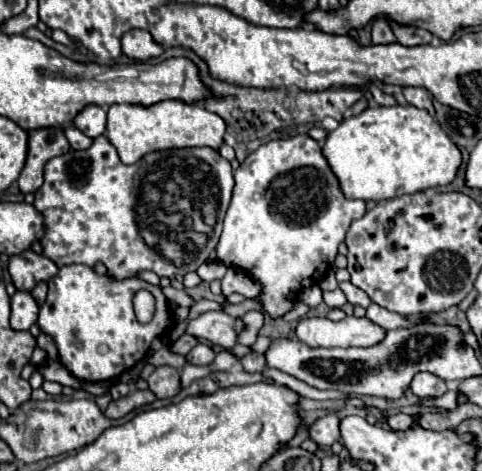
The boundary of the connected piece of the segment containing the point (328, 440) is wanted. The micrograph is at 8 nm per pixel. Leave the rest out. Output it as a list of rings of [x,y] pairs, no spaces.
[[[327,414],[323,418],[317,418],[309,428],[309,438],[317,442],[319,446],[329,448],[333,442],[339,440],[339,416]]]

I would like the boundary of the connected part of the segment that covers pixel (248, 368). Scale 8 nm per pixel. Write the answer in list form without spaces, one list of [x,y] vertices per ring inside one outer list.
[[[255,352],[239,358],[239,362],[241,362],[245,372],[263,372],[263,368],[265,368],[265,356],[263,354],[255,354]]]

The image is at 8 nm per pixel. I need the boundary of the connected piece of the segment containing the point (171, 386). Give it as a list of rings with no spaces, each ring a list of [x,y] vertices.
[[[159,366],[147,378],[147,384],[157,398],[171,398],[179,392],[179,372],[171,366]]]

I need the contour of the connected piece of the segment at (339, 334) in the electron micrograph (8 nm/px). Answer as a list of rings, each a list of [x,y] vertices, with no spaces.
[[[347,316],[341,322],[333,322],[329,318],[305,318],[297,326],[297,338],[311,348],[369,348],[379,344],[385,338],[385,332],[387,330],[379,324],[355,316]]]

